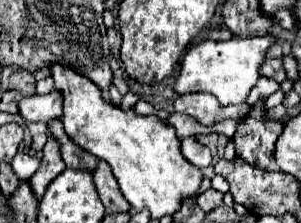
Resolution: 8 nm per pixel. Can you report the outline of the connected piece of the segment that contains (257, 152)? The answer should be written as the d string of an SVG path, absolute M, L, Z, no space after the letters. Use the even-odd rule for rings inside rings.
M258 99L254 111L250 111L250 115L246 115L242 123L244 125L238 125L232 137L236 155L252 167L266 169L274 153L274 143L284 129L284 123L266 119L264 99Z

